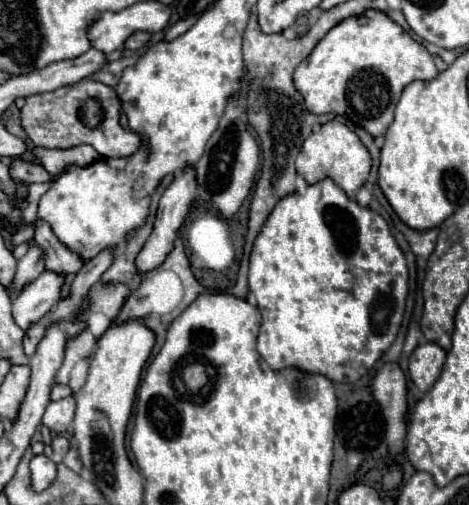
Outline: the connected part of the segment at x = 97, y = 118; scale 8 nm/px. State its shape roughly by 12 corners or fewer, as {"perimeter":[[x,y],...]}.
{"perimeter":[[94,79],[28,97],[20,119],[38,147],[88,143],[130,157],[120,99]]}

